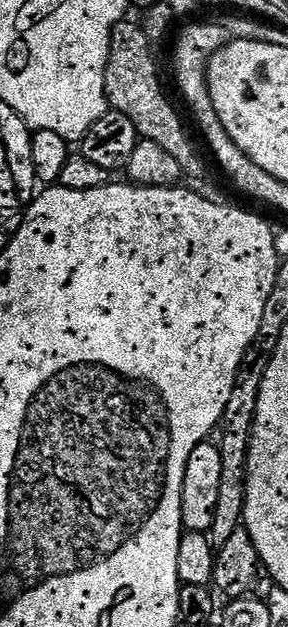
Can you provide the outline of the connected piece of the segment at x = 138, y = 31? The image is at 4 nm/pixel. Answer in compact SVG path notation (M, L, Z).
M123 19L112 31L110 50L106 64L106 99L111 110L122 112L135 125L139 138L164 147L182 168L187 178L194 177L202 169L202 161L194 150L192 142L186 138L186 129L178 118L172 102L162 90L158 69L154 66L152 42L146 37L141 24L133 25L130 19Z

